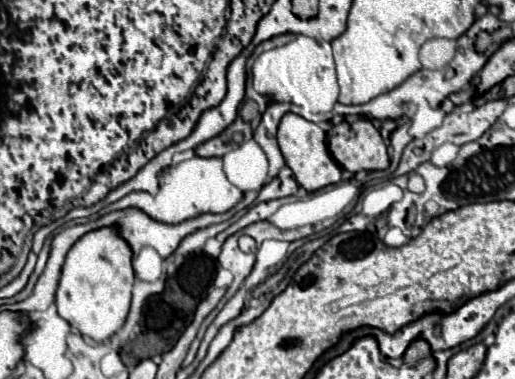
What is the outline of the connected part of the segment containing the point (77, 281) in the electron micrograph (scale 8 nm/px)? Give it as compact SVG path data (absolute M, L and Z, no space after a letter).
M103 226L81 236L67 252L61 282L57 288L57 310L73 328L83 336L105 342L123 324L131 304L131 284L135 278L131 266L133 252L129 244L119 236L117 226Z

